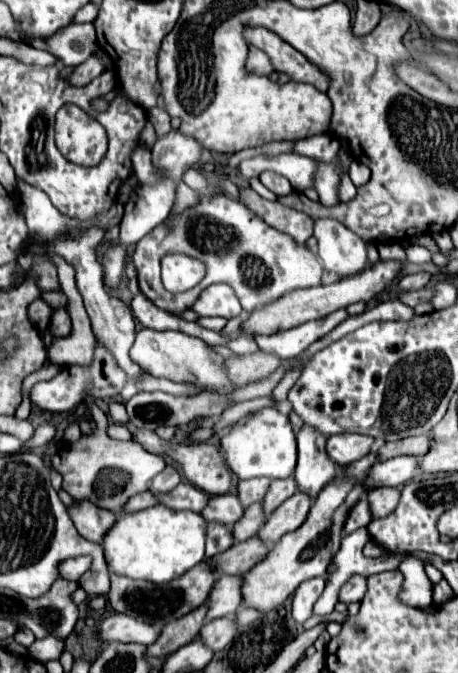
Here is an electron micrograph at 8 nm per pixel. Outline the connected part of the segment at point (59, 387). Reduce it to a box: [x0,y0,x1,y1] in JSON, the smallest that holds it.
[32,340,128,412]

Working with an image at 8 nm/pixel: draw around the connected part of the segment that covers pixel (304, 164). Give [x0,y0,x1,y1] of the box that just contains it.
[274,152,316,192]

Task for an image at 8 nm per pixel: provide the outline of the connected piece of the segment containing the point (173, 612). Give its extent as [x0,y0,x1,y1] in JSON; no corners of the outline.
[108,562,216,628]

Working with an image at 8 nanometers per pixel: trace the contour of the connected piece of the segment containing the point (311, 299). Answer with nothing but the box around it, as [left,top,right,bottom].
[240,262,402,338]

